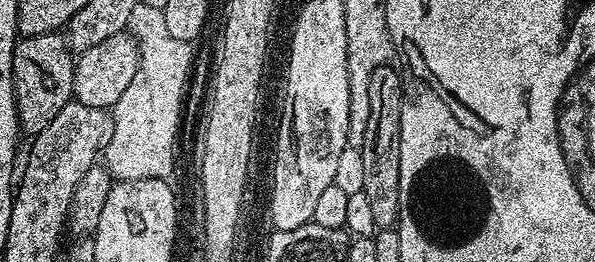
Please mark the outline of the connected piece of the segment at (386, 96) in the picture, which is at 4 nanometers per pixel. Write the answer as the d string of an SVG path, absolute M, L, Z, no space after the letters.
M388 63L377 67L377 71L373 71L373 75L369 79L369 127L365 127L365 139L363 140L363 158L365 159L365 187L363 192L366 198L369 199L370 209L373 214L373 223L379 229L390 229L398 222L399 219L399 204L401 203L401 107L403 106L403 87L405 84L404 78L399 78L399 73L394 69L394 64Z

